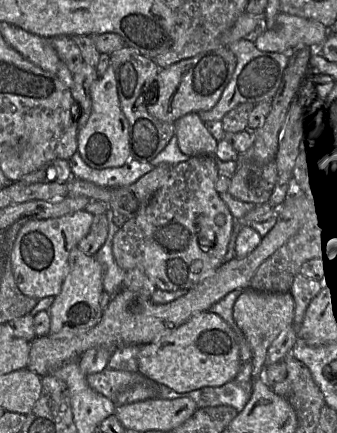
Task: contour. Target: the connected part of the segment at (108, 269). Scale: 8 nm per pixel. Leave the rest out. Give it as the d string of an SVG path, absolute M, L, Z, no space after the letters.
M108 212L109 219L109 235L100 250L95 255L95 258L102 266L103 270L103 290L110 295L114 295L121 289L126 271L120 268L112 254L112 241L116 232L120 229L115 226L112 221L112 212Z

